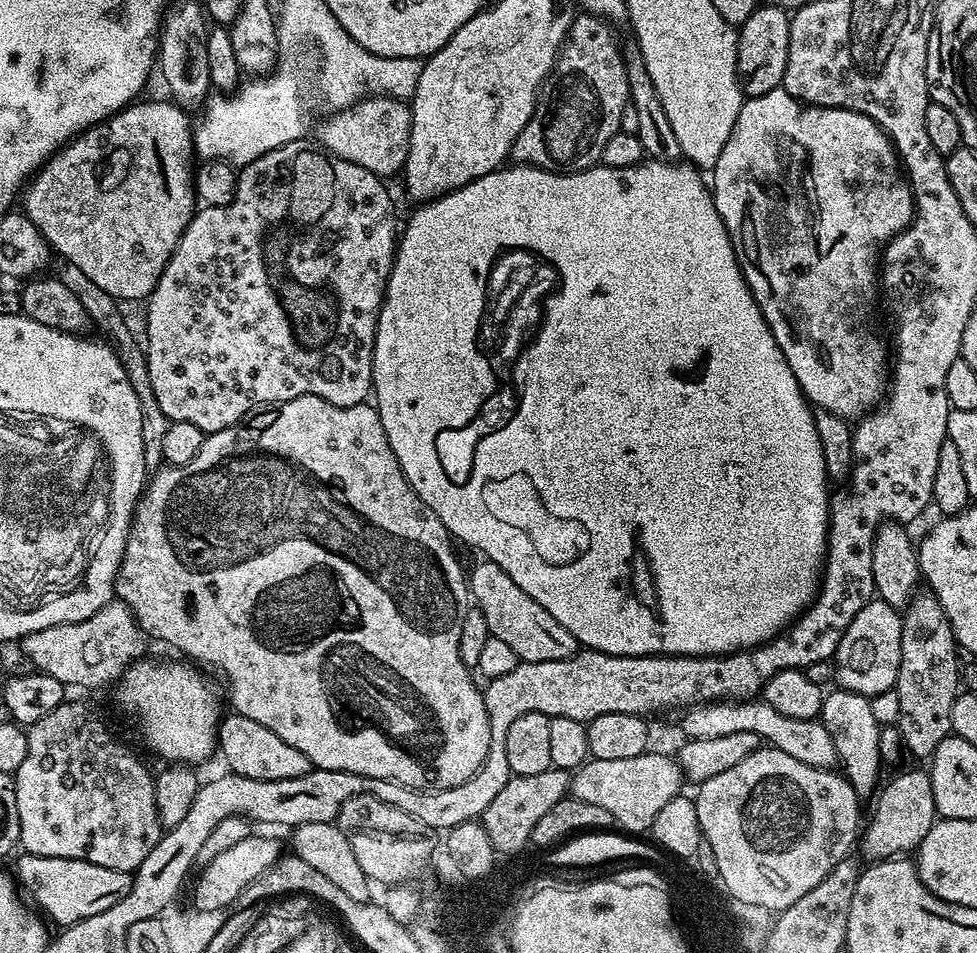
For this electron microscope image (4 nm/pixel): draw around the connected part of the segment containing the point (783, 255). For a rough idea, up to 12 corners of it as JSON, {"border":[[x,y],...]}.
{"border":[[745,99],[714,206],[804,397],[885,395],[916,214],[866,114]]}

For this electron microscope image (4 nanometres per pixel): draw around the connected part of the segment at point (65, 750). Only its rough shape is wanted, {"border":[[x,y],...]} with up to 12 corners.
{"border":[[88,704],[27,725],[30,856],[135,873],[153,773]]}

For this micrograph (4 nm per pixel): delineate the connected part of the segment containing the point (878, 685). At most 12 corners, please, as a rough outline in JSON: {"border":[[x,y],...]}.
{"border":[[874,598],[846,628],[836,684],[891,692],[902,662],[901,613]]}

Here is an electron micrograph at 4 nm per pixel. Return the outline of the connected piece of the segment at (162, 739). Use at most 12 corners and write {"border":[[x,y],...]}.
{"border":[[137,660],[114,685],[164,762],[218,748],[216,700],[188,662]]}

